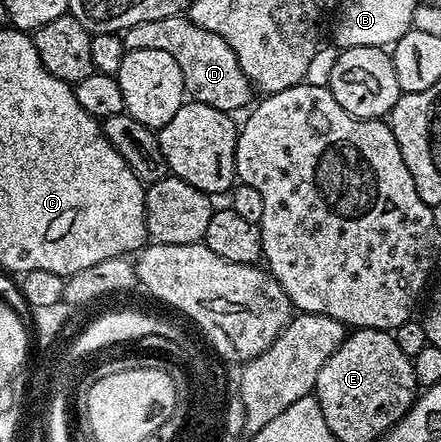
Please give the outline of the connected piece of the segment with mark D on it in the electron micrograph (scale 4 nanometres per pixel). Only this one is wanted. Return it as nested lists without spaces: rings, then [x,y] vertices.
[[[190,17],[145,20],[122,31],[121,37],[127,51],[157,48],[157,52],[169,52],[169,56],[177,60],[177,68],[181,68],[183,88],[190,101],[209,104],[213,108],[228,112],[236,112],[235,110],[241,109],[247,101],[252,101],[252,84],[241,70],[241,64],[237,64],[233,48],[229,48],[229,44],[225,44],[225,40],[217,36],[217,32],[205,32],[205,28],[197,28],[197,24],[193,24]]]

